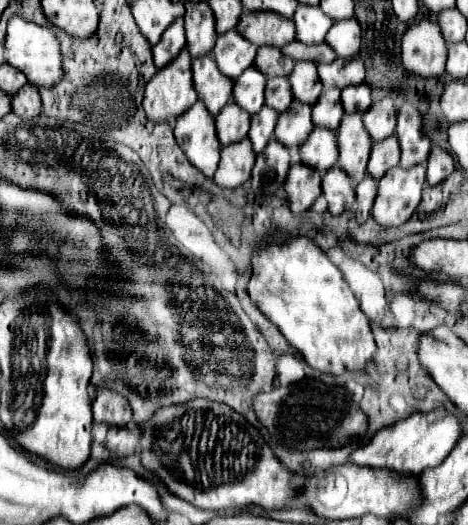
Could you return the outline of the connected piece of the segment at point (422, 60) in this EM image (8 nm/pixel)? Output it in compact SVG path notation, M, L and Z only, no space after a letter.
M421 20L409 26L401 42L401 60L405 70L429 78L445 72L445 40L437 22Z

